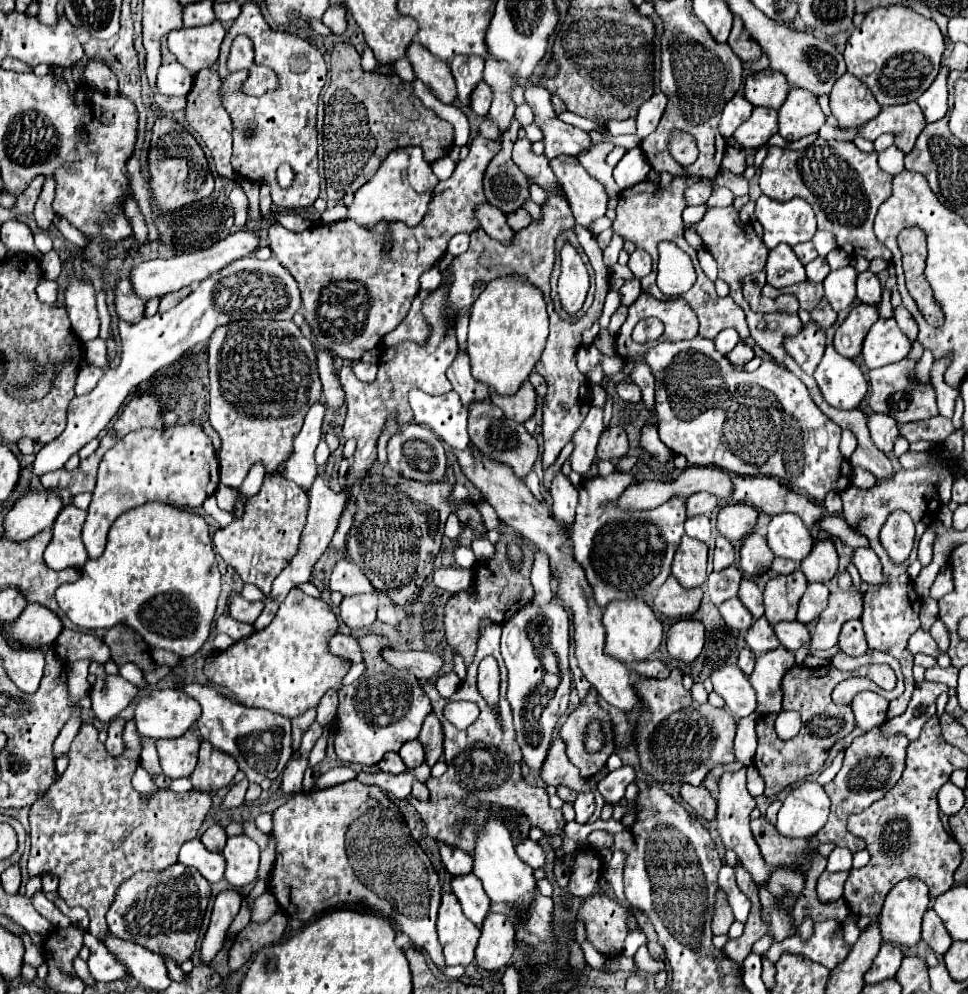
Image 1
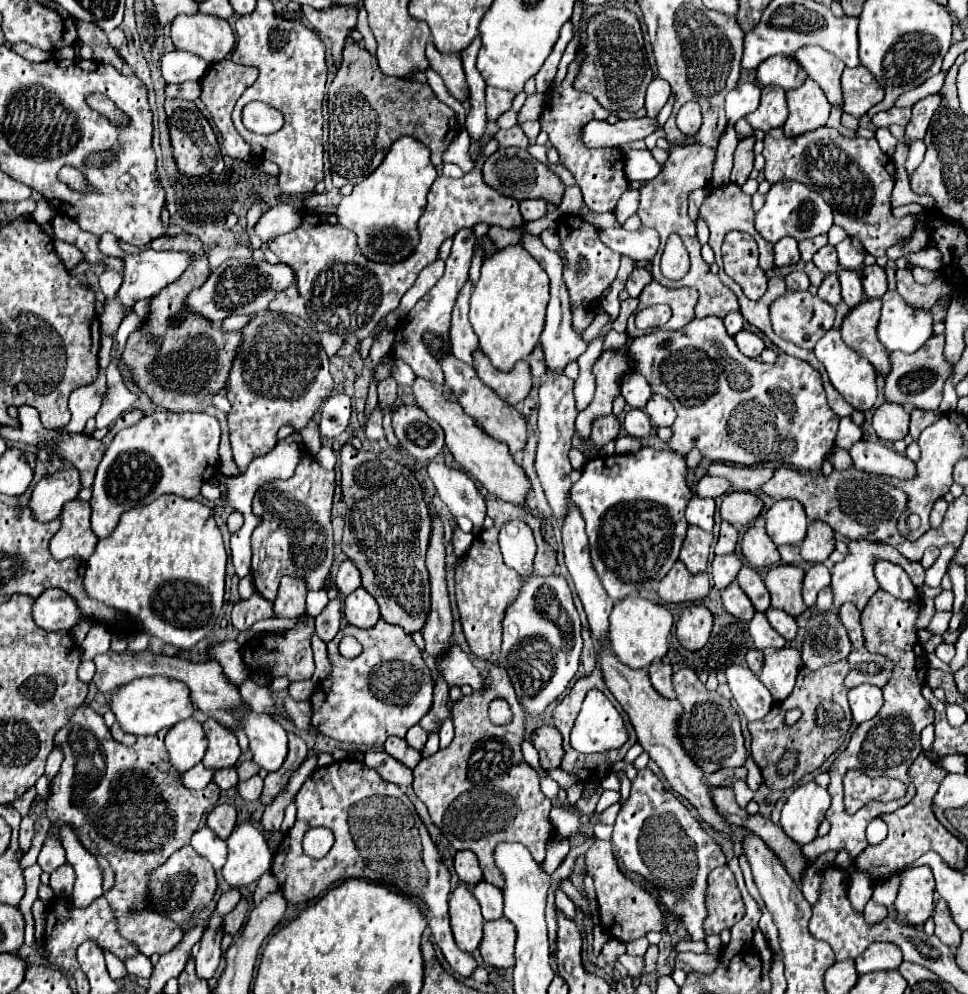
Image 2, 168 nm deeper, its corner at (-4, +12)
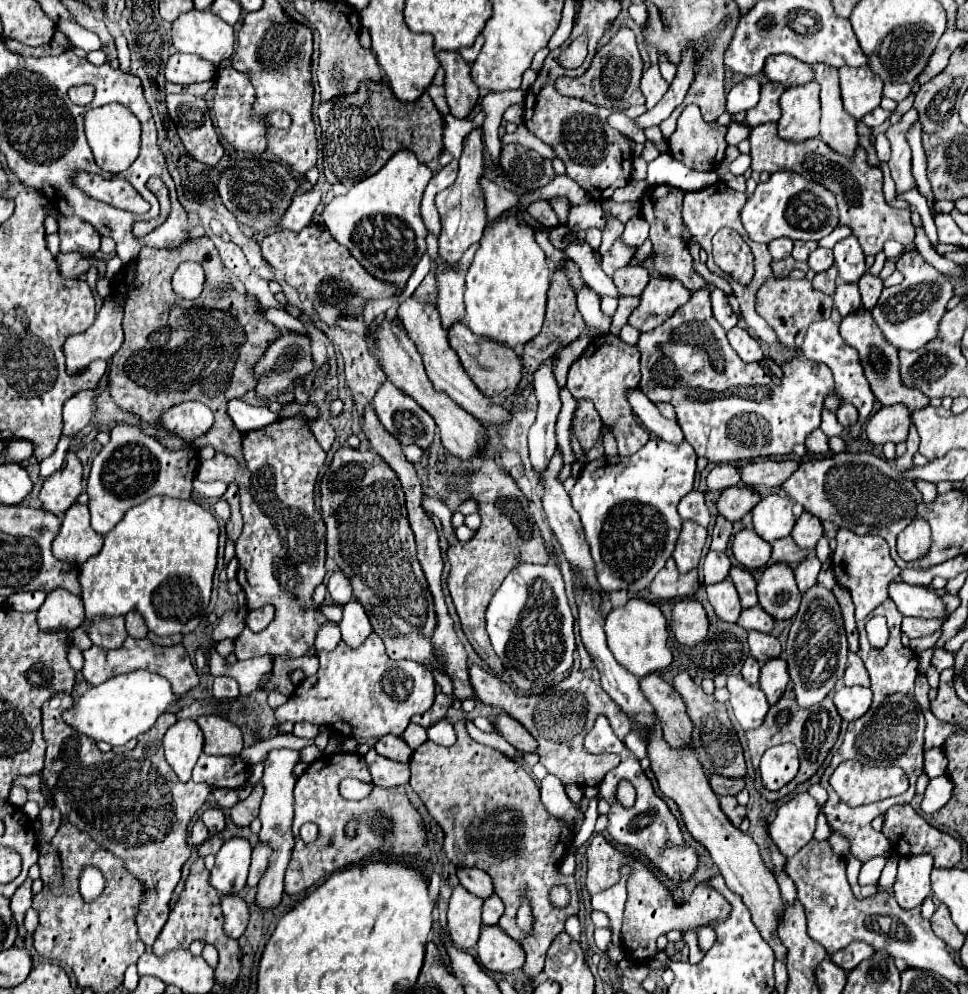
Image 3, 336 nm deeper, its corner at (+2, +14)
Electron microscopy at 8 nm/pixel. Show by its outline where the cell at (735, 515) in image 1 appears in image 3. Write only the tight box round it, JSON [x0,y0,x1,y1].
[716,487,760,523]

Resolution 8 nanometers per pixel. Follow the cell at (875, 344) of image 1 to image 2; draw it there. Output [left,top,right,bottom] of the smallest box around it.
[878,291,932,353]

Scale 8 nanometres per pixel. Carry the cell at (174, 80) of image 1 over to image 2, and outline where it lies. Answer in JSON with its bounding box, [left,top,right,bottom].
[162,51,208,83]

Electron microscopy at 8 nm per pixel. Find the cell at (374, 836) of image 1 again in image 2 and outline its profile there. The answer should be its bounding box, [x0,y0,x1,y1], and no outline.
[272,759,478,977]

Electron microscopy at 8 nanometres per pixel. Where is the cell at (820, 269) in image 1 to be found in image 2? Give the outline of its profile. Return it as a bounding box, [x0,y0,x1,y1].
[814,245,838,273]

